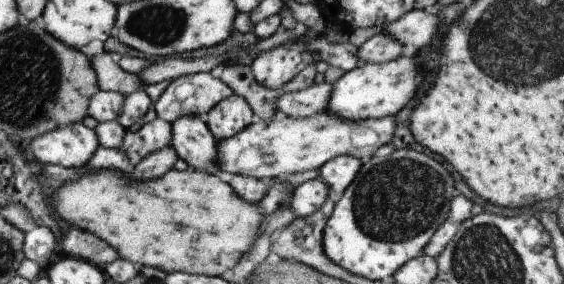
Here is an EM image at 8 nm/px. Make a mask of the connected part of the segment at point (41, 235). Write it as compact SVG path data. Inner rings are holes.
M36 227L23 234L23 255L37 264L50 264L58 251L58 243L48 228Z

